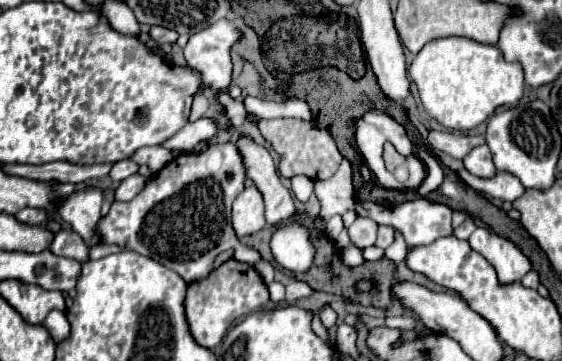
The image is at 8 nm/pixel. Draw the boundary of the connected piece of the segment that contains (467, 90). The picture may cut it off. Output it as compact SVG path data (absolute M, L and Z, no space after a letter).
M466 37L430 41L408 67L416 83L422 107L442 127L472 131L500 107L512 107L524 93L524 71L520 63L508 63L498 47L474 43Z

